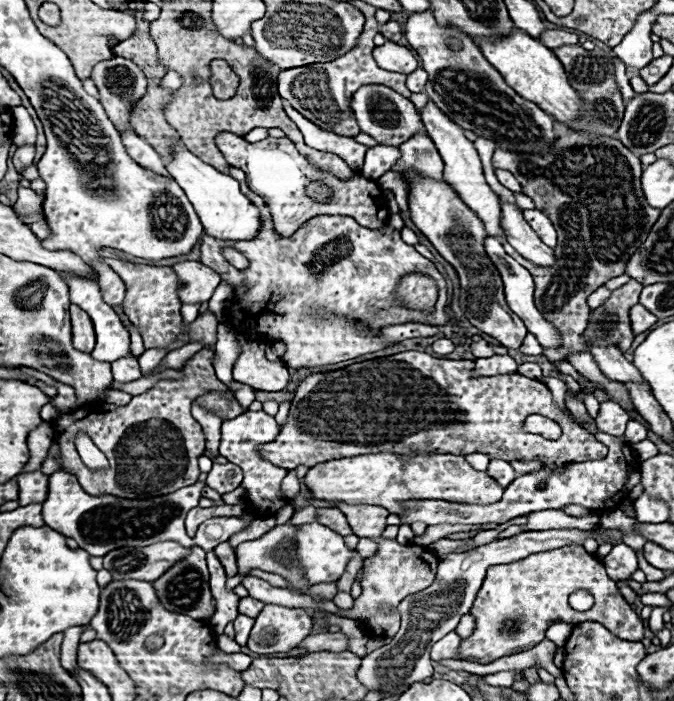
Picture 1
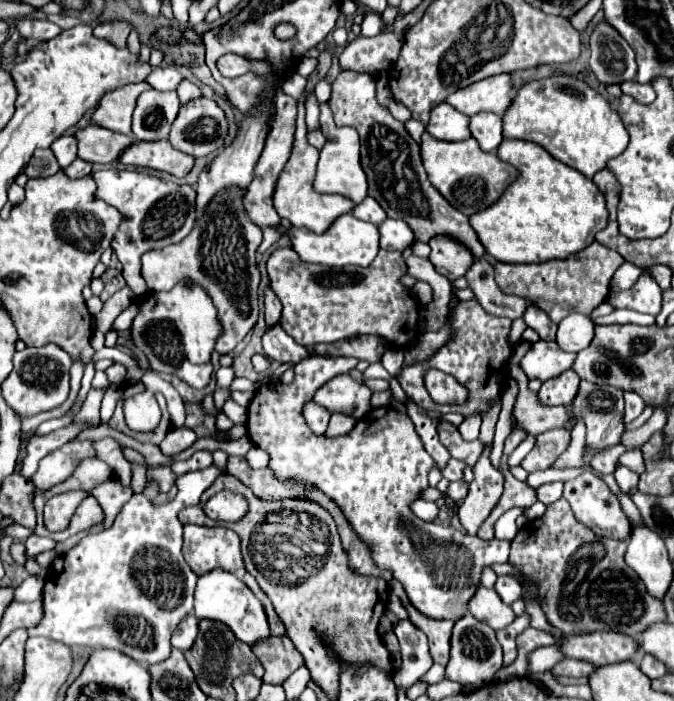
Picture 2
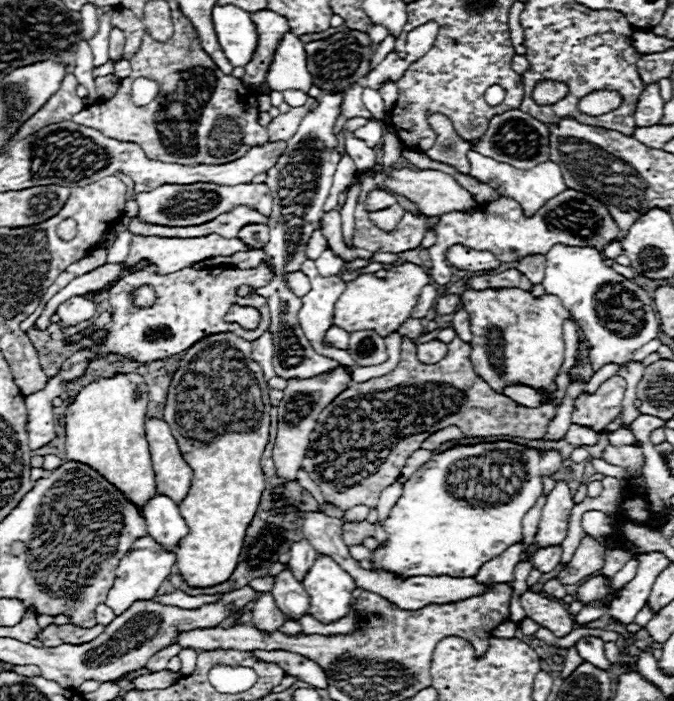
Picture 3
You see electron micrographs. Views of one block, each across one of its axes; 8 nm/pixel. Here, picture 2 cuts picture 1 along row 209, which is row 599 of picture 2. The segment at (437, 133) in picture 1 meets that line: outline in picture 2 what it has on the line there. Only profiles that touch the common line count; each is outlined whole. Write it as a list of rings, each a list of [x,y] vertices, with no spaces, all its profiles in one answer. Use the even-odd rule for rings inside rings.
[[[478,586],[476,594],[468,602],[468,612],[476,620],[488,624],[494,630],[506,628],[516,618],[514,612],[512,612],[512,608],[508,604],[504,604],[500,600],[500,596],[496,596],[494,590],[488,590],[484,586]]]

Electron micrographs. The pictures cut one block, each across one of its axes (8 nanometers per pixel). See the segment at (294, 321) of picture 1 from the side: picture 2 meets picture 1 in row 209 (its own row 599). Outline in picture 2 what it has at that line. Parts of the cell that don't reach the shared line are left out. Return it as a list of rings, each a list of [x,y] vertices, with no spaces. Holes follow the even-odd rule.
[[[186,524],[186,526],[184,526],[184,546],[182,546],[182,554],[184,554],[186,562],[188,562],[188,566],[192,568],[192,572],[198,574],[198,576],[204,574],[204,572],[208,572],[208,570],[212,570],[212,568],[216,568],[216,566],[220,566],[220,568],[224,568],[226,572],[234,574],[238,580],[242,580],[242,582],[254,592],[254,596],[262,602],[264,612],[266,612],[266,616],[268,616],[270,632],[272,632],[274,636],[284,636],[284,634],[286,634],[286,632],[284,632],[284,624],[280,622],[278,614],[274,612],[270,600],[268,600],[266,594],[260,590],[260,586],[256,584],[256,580],[246,572],[244,562],[242,562],[242,554],[240,554],[240,538],[238,538],[238,534],[236,534],[234,530],[220,528],[220,526],[208,528],[208,526],[198,526],[198,524]]]

